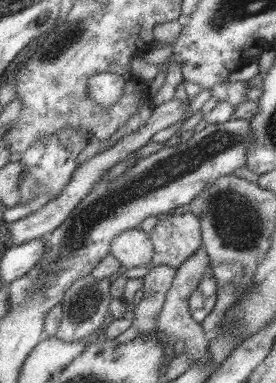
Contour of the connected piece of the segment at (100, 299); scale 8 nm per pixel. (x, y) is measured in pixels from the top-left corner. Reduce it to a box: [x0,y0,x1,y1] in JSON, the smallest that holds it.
[55,273,112,343]

